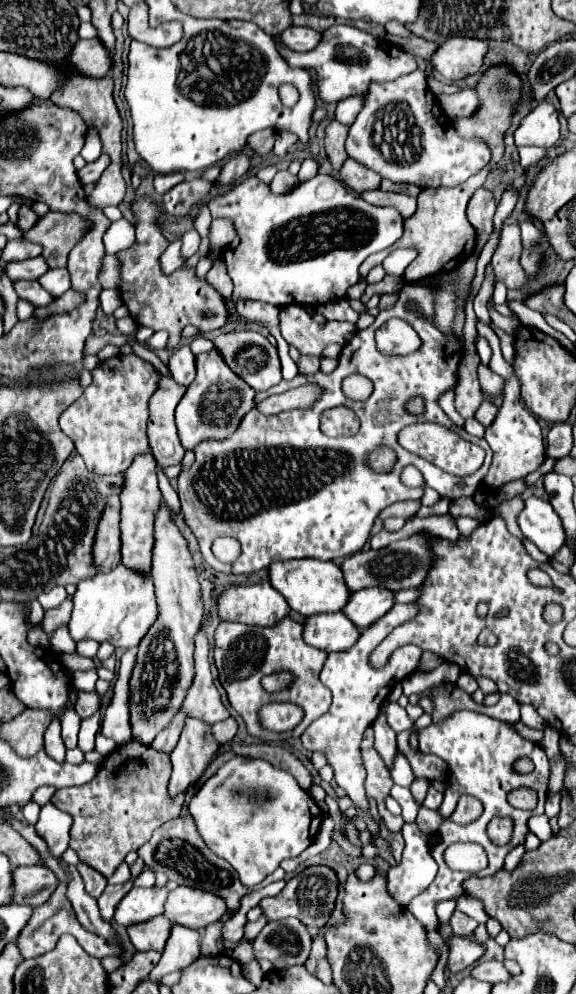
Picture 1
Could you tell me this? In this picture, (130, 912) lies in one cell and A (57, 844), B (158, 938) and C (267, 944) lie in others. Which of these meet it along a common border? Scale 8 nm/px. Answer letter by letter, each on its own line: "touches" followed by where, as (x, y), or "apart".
A: apart
B: touches (146, 920)
C: apart

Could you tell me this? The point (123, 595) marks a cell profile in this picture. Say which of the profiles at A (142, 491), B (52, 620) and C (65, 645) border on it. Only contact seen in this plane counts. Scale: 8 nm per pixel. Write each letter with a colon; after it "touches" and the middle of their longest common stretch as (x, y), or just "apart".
A: touches (134, 571)
B: touches (71, 611)
C: touches (70, 634)

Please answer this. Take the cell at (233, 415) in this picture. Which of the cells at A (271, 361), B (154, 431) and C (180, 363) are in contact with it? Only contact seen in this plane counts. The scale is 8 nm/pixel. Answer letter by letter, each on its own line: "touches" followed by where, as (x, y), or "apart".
A: touches (234, 371)
B: touches (175, 421)
C: touches (195, 372)

